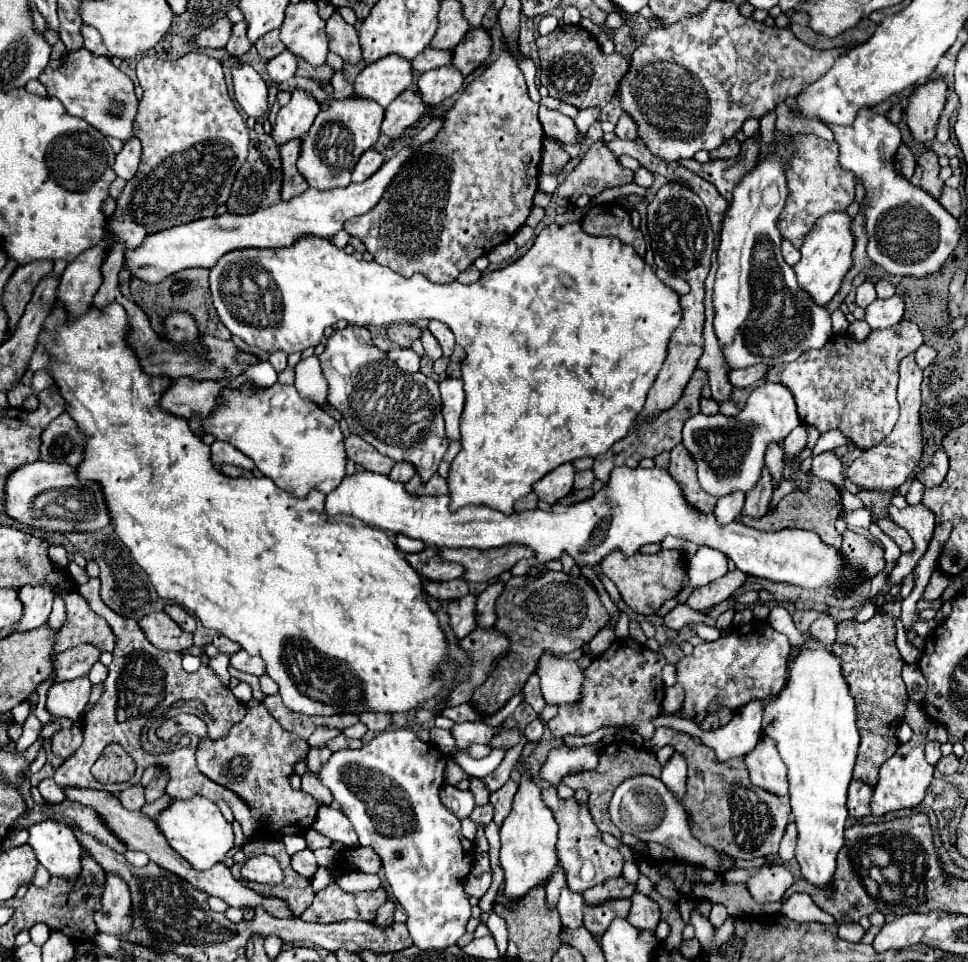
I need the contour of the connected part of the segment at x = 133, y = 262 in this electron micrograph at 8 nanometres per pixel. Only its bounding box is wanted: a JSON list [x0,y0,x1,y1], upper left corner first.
[125,149,415,283]

